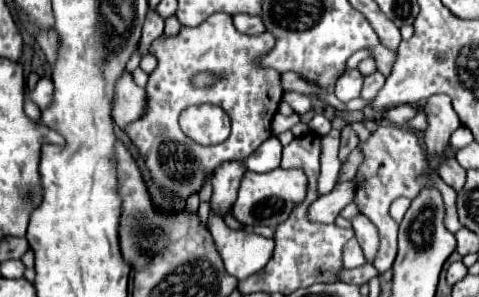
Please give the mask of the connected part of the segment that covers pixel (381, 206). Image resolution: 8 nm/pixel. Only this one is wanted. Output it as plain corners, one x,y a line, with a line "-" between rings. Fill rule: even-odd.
381,122
379,128
365,142
359,144
359,150
363,154
363,162
359,164
357,174
355,174
355,182
357,182
355,204
359,206
359,212
365,214
379,230
381,244
379,244
379,250
377,250
377,256
373,262
373,266
379,270
379,274
383,274
391,268
395,254
397,254
399,225
395,224
393,218
389,216
389,206
395,198
399,198
399,196
415,198
422,188
435,187
441,192
443,202
445,202
445,228
449,232
457,232
461,228
461,224
457,220
457,212
455,212
455,196
457,194
429,166
429,158
423,148
423,142
413,130
409,130
405,126
393,126
389,122

